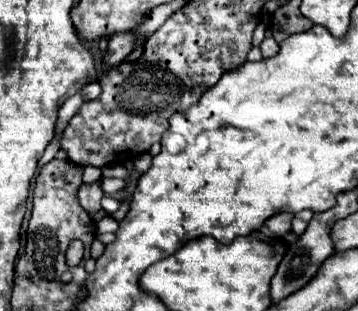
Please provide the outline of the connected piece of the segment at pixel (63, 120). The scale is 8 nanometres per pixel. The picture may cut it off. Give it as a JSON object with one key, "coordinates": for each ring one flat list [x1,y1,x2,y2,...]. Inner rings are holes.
{"coordinates":[[77,92,77,94,73,94,73,96,59,108,59,120,57,120,57,126,55,126,55,130,57,130,59,134,63,132,65,124,69,122,69,118,81,108,81,104,83,104,83,98,81,98,81,92]]}

